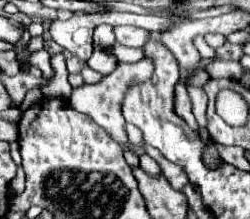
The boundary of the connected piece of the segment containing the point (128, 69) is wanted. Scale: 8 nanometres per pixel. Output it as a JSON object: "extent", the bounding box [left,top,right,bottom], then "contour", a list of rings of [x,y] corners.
{"extent":[68,60,152,154],"contour":[[[140,60],[136,64],[118,64],[118,68],[104,76],[100,82],[96,84],[84,84],[76,90],[72,90],[70,98],[68,98],[68,104],[76,110],[76,112],[82,112],[82,114],[88,114],[96,124],[100,124],[118,144],[126,144],[130,150],[134,150],[136,154],[144,154],[144,148],[138,148],[138,146],[132,146],[126,138],[126,130],[124,130],[124,116],[122,116],[122,110],[120,110],[120,104],[122,104],[122,98],[124,98],[124,90],[128,86],[128,82],[132,82],[132,78],[150,78],[152,76],[152,62],[146,60]]]}

